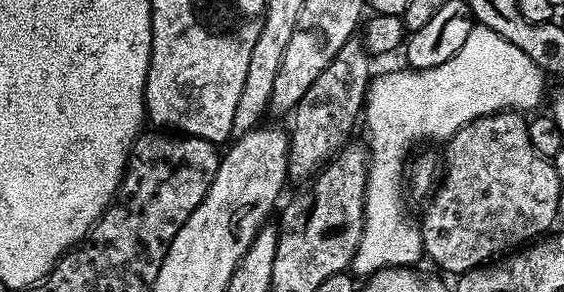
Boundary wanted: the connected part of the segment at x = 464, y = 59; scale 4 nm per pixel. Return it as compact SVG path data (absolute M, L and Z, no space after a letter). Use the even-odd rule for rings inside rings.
M480 24L474 25L471 36L467 36L463 48L447 60L447 64L439 64L435 68L426 70L393 70L390 74L381 74L372 79L369 91L365 94L363 107L363 130L367 143L369 171L366 173L365 192L365 227L363 236L359 240L357 255L353 258L352 273L359 276L368 276L400 266L416 267L417 261L422 261L425 249L421 239L421 227L405 215L405 198L407 199L407 159L416 142L424 138L442 138L448 140L467 124L479 120L488 114L502 112L536 111L541 97L545 94L547 75L540 70L521 49L515 48L511 40L503 40L499 32L491 32L491 28Z

